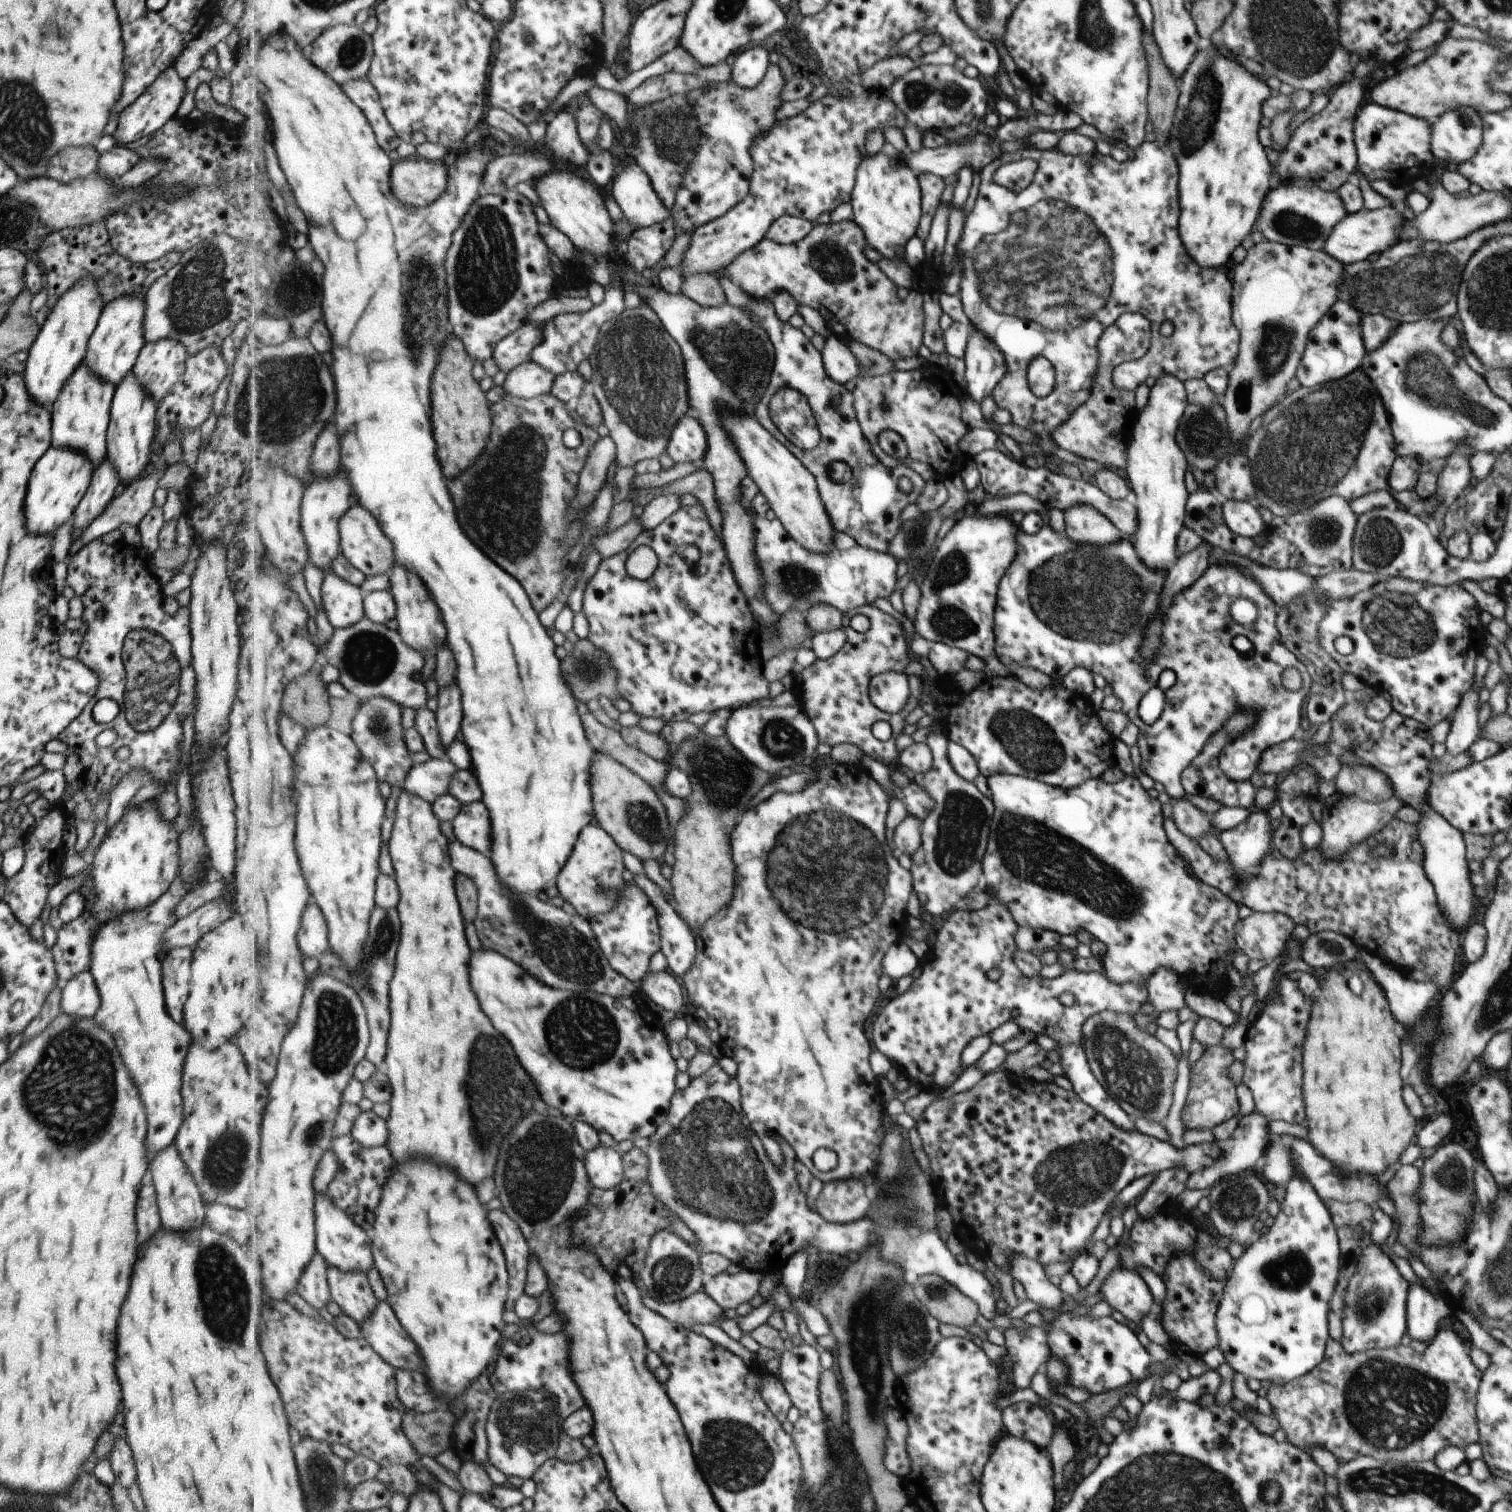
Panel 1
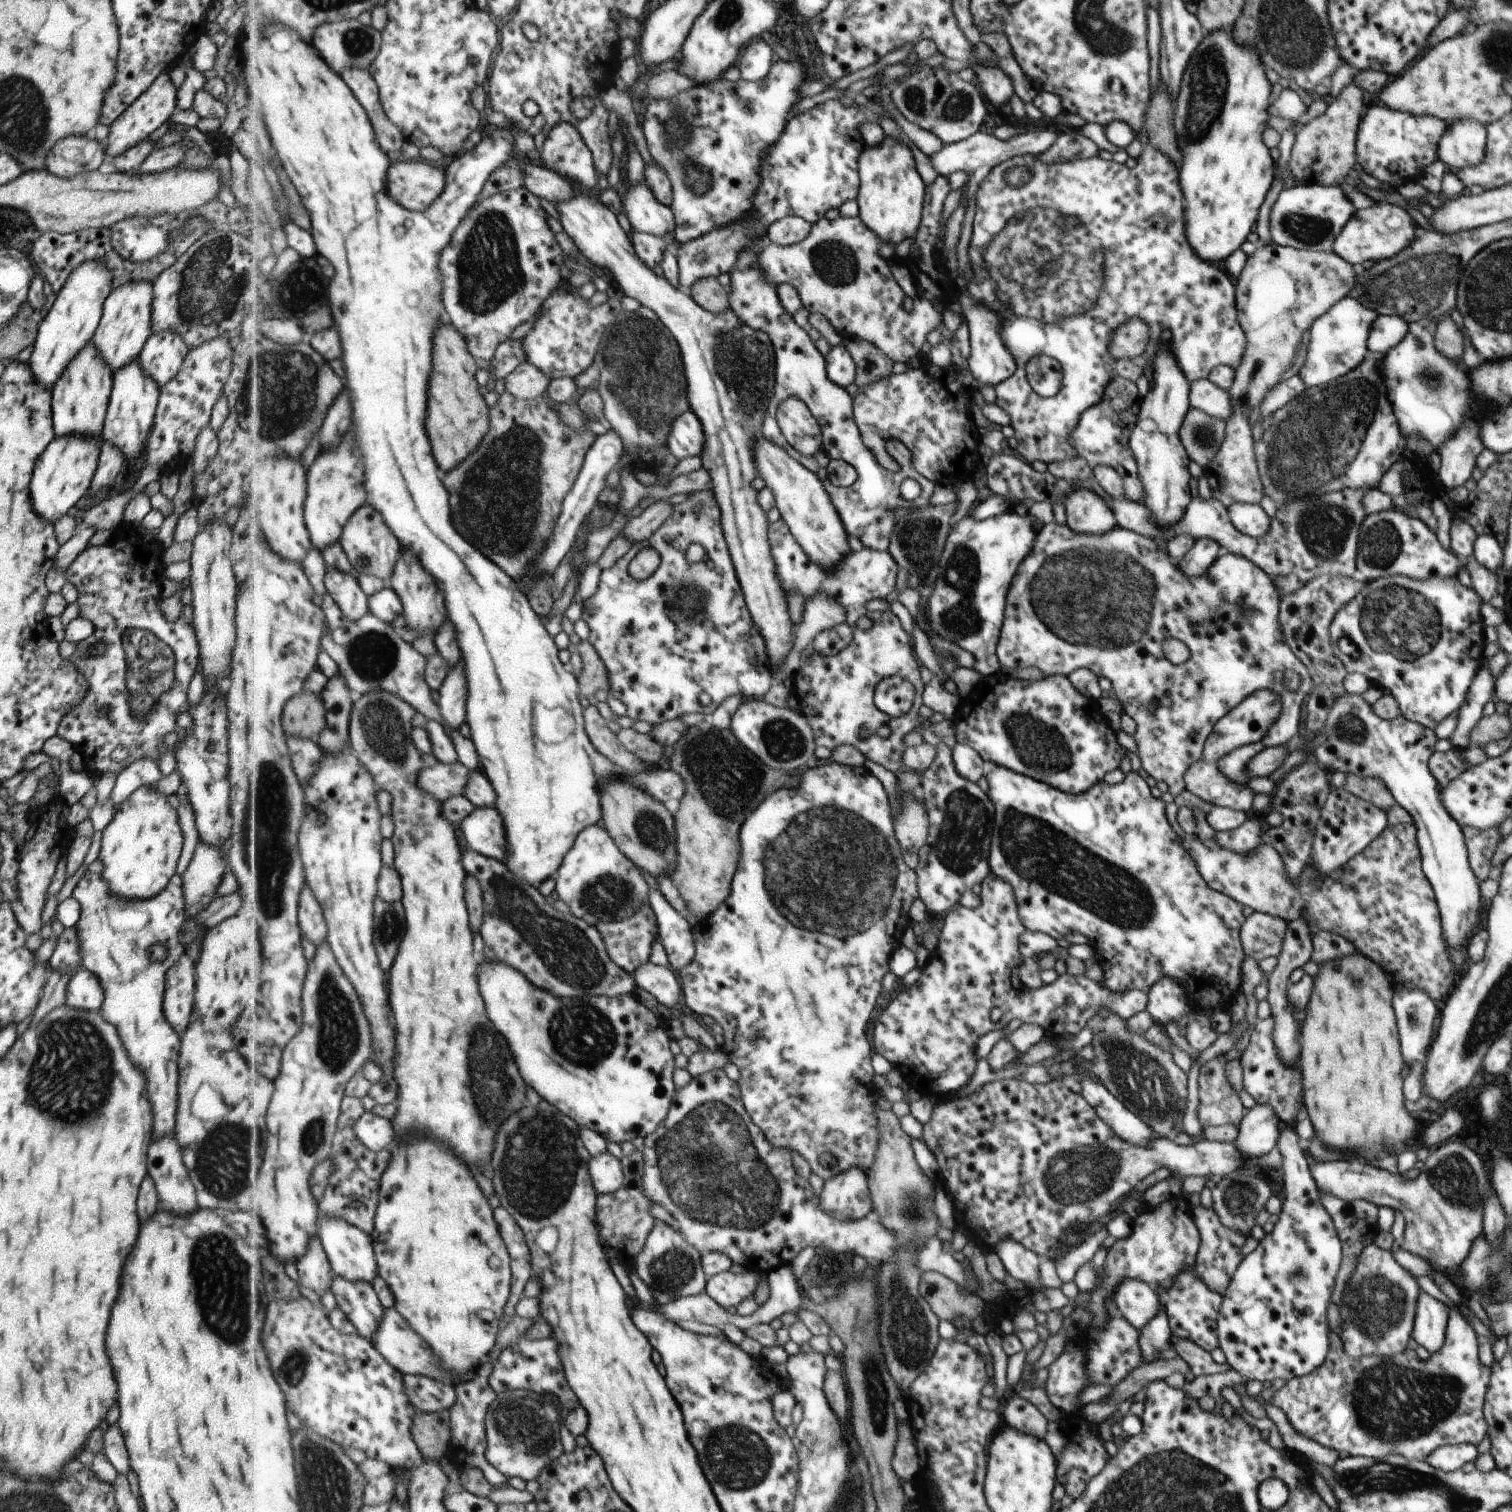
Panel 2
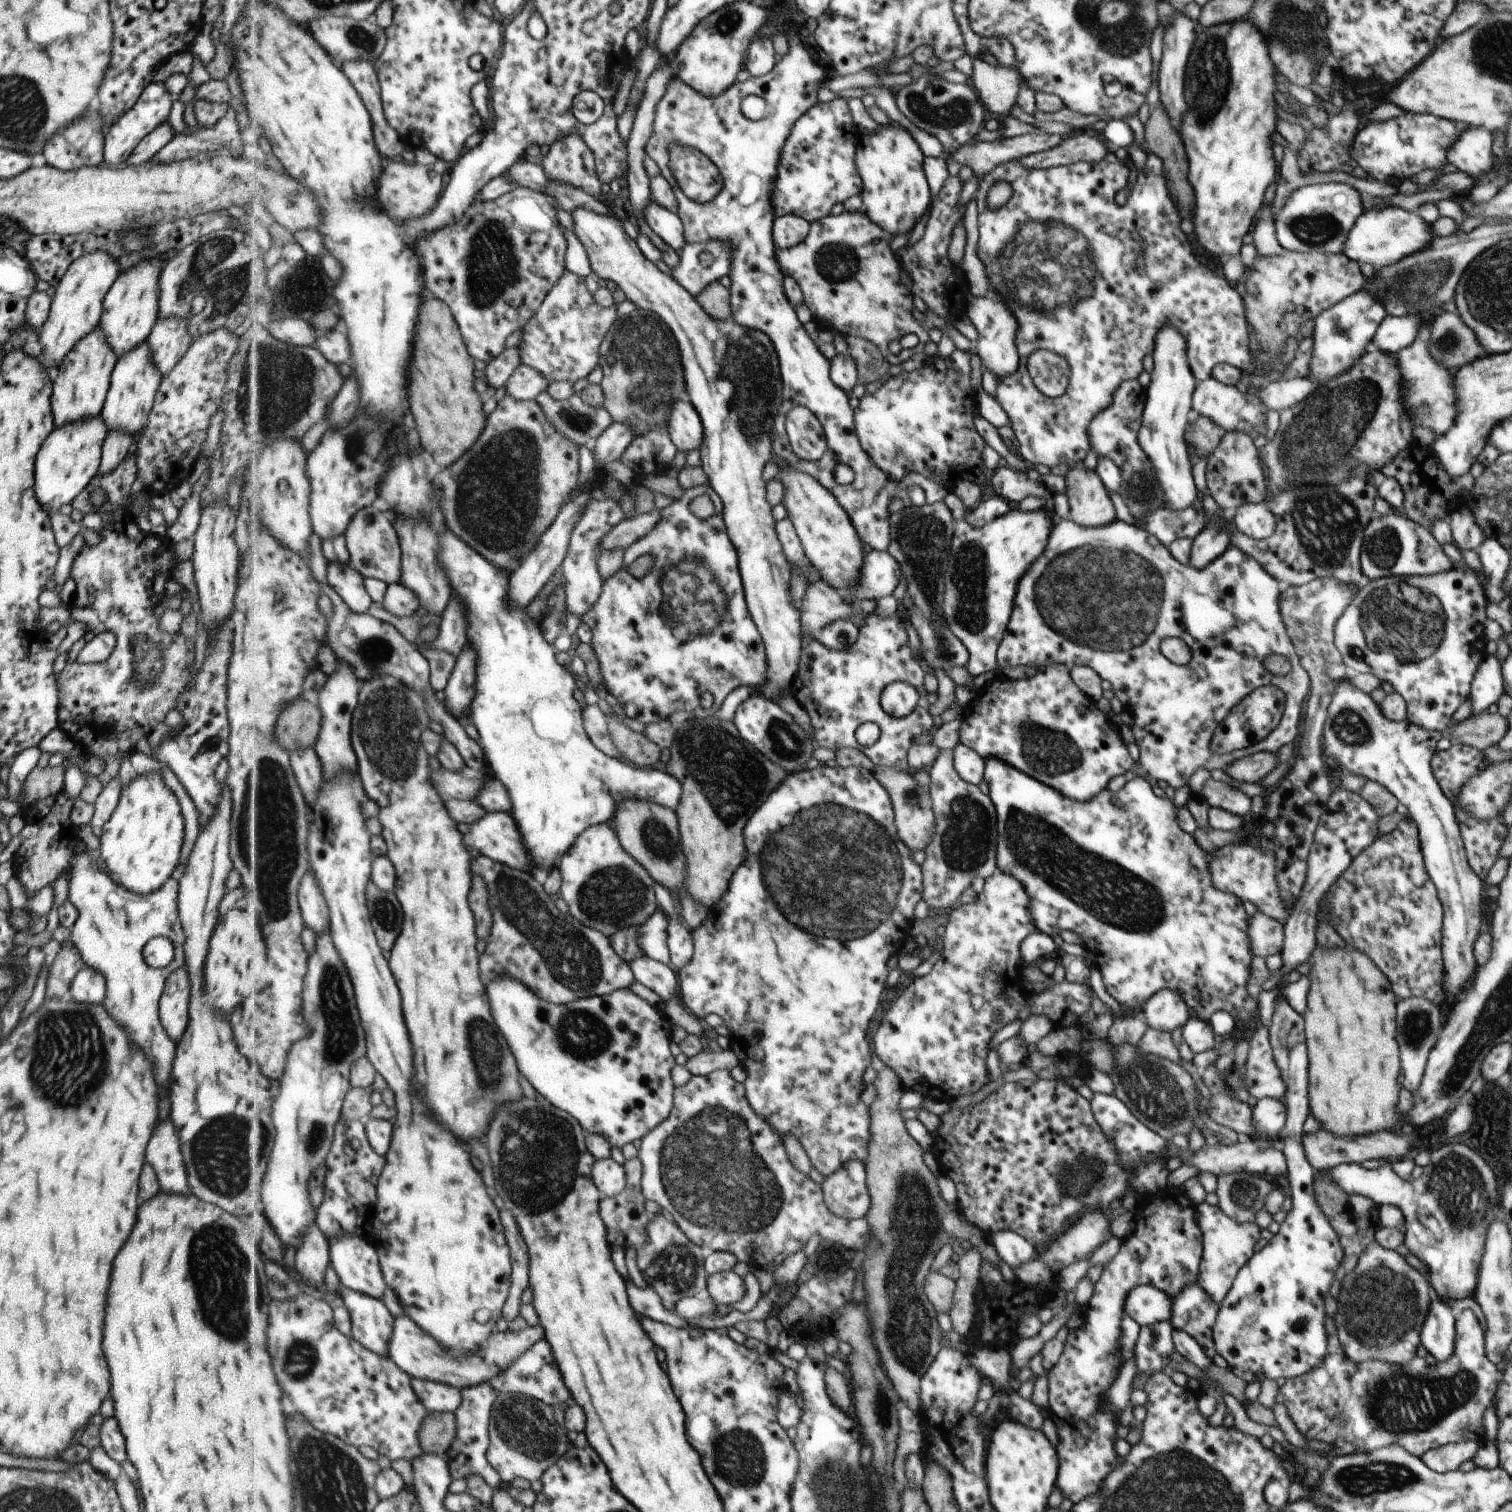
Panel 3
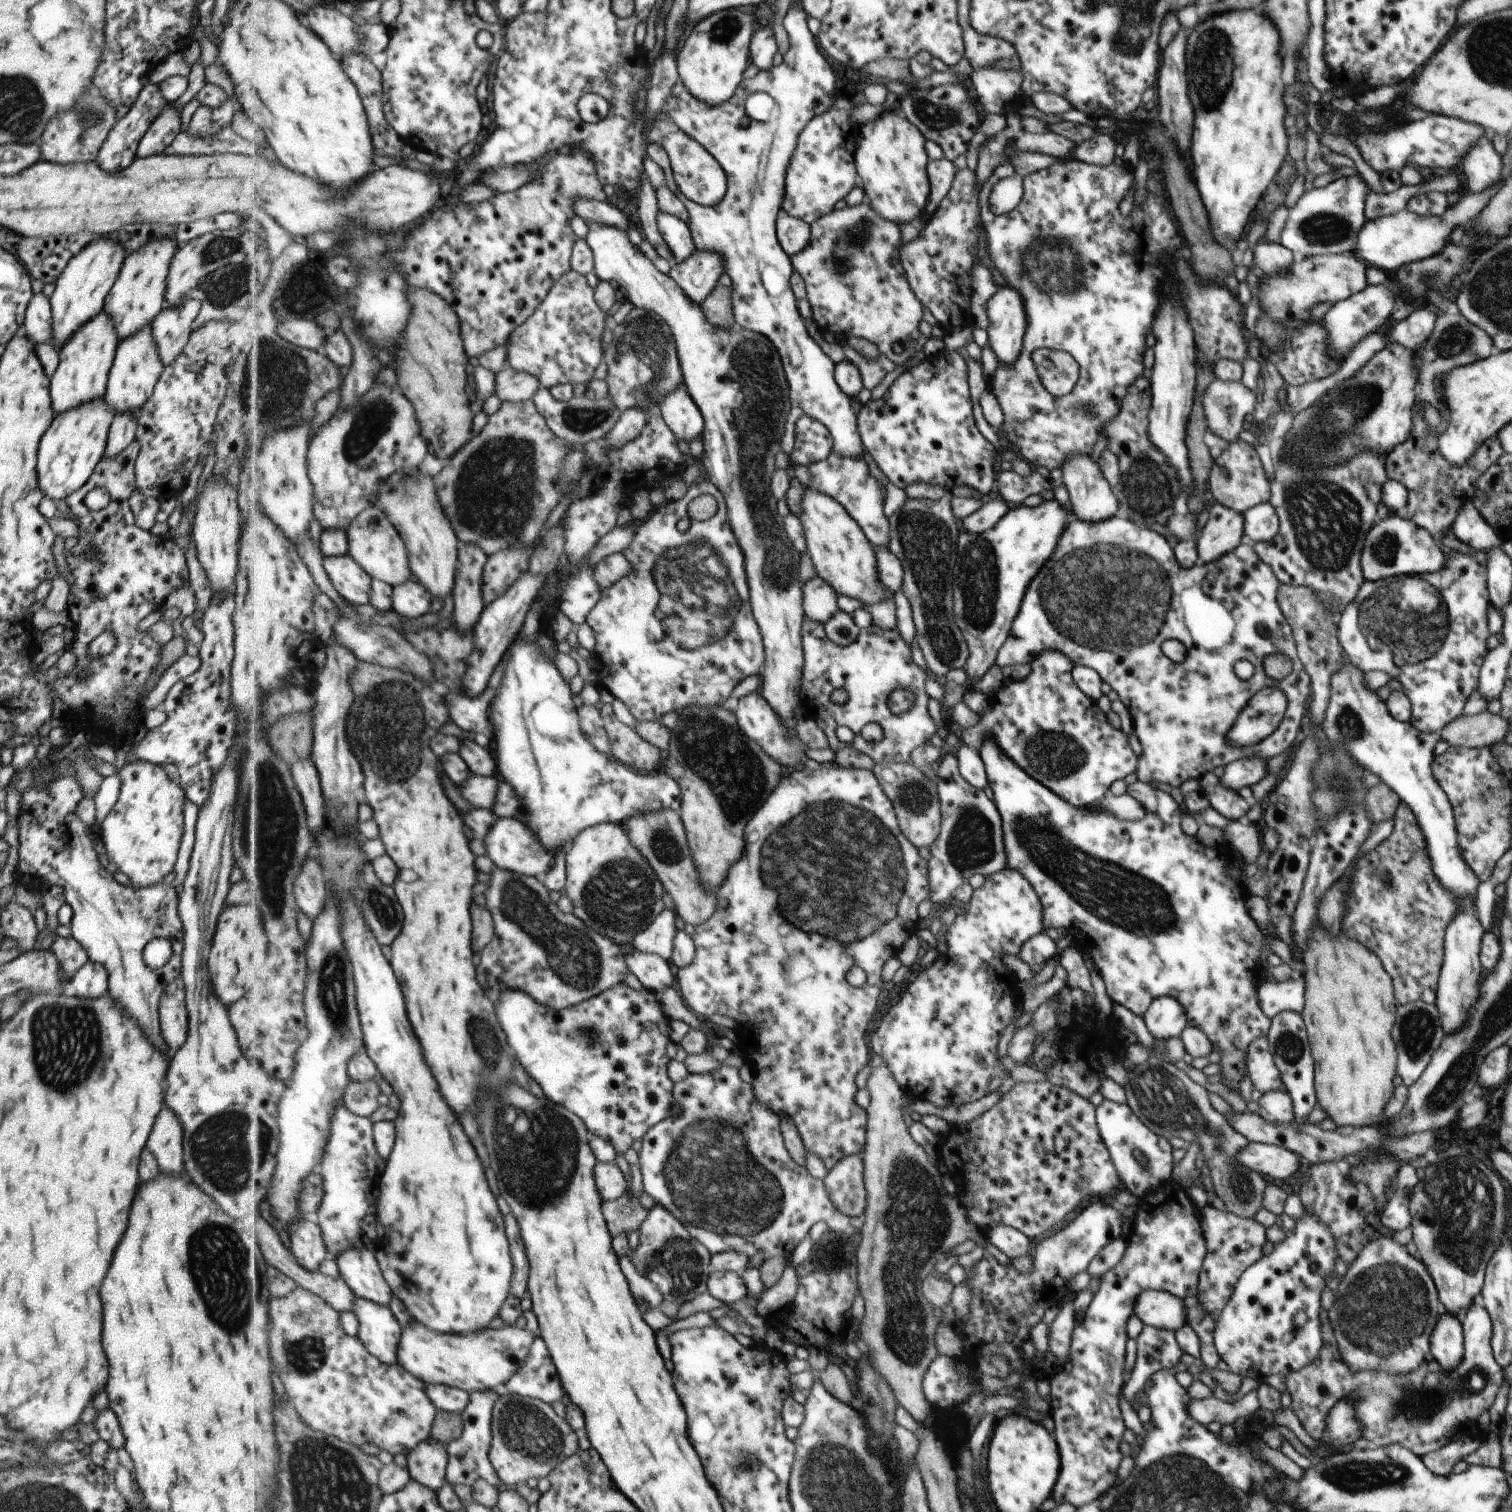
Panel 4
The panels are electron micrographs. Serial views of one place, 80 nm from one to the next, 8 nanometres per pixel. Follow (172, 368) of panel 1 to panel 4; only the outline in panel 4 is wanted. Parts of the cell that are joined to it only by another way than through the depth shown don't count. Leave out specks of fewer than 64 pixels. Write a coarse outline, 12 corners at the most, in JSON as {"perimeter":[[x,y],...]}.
{"perimeter":[[199,299],[163,305],[149,332],[163,367],[185,348]]}

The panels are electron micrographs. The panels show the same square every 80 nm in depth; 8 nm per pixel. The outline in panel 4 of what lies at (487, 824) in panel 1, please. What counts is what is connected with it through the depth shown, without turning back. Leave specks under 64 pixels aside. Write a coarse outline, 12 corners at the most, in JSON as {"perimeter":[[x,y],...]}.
{"perimeter":[[499,818],[483,836],[499,868],[541,878],[554,863],[521,820]]}

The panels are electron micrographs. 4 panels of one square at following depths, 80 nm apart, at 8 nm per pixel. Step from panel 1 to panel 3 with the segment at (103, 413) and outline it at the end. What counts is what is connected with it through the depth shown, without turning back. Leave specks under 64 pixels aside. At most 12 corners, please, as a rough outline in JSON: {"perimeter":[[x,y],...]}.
{"perimeter":[[99,327],[52,378],[54,426],[100,416],[116,358]]}

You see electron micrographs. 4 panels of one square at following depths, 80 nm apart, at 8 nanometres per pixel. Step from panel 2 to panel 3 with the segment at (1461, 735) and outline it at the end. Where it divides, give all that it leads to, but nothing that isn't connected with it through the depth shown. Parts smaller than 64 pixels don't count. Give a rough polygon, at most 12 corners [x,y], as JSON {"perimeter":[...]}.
{"perimeter":[[1491,654],[1479,667],[1468,696],[1469,716],[1502,696],[1501,664]]}

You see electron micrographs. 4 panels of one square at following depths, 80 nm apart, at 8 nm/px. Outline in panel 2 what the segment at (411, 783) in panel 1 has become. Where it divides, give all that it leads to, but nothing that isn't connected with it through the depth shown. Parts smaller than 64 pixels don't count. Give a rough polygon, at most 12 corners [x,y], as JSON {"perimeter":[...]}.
{"perimeter":[[438,761],[421,771],[418,787],[444,804],[465,794],[471,770]]}

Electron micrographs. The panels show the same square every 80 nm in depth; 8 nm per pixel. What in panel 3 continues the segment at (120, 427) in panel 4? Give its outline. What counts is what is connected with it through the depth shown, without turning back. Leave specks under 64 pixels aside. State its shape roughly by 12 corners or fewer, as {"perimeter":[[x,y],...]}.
{"perimeter":[[109,432],[97,476],[109,474],[134,448],[135,437]]}

